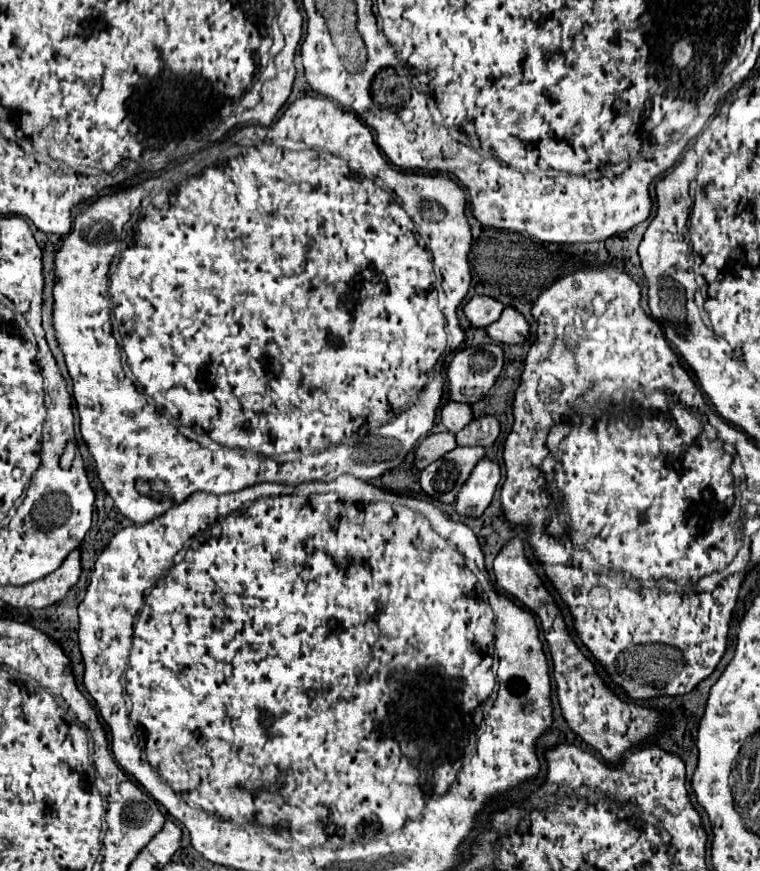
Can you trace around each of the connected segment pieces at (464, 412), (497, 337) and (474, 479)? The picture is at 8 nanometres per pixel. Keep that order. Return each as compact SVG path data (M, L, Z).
M447 402L443 406L443 410L441 410L441 422L453 434L457 434L459 430L463 430L471 420L473 420L473 410L471 410L469 404Z
M507 306L501 318L487 326L487 334L499 344L523 344L531 334L531 324L521 312Z
M483 458L471 472L469 480L461 488L455 508L461 516L469 518L479 518L485 508L491 504L493 494L497 490L497 484L501 480L501 470L495 460Z

